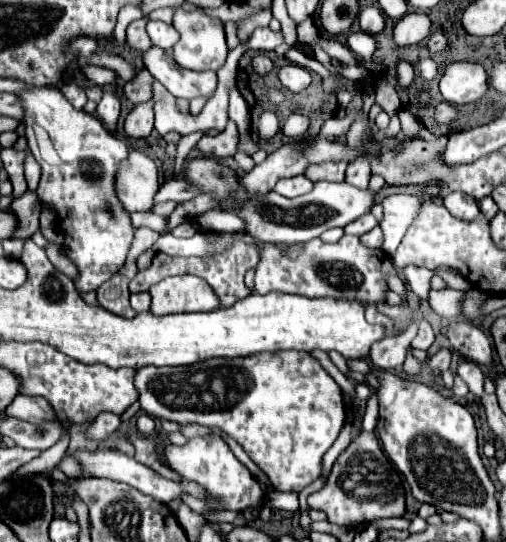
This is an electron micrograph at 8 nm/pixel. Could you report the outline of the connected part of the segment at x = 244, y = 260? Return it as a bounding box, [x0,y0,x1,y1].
[129,239,259,307]

